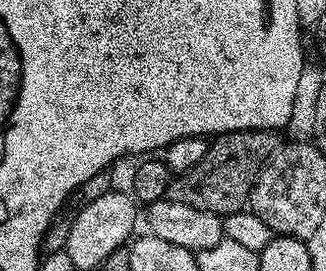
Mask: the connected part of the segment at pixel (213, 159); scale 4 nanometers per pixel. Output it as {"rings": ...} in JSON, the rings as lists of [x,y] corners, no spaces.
{"rings":[[[261,130],[224,132],[223,135],[214,137],[208,143],[205,158],[201,158],[197,166],[193,166],[193,170],[178,173],[172,179],[166,199],[221,217],[240,211],[250,201],[255,179],[259,177],[263,165],[280,147],[281,140],[277,137],[275,132]]]}

